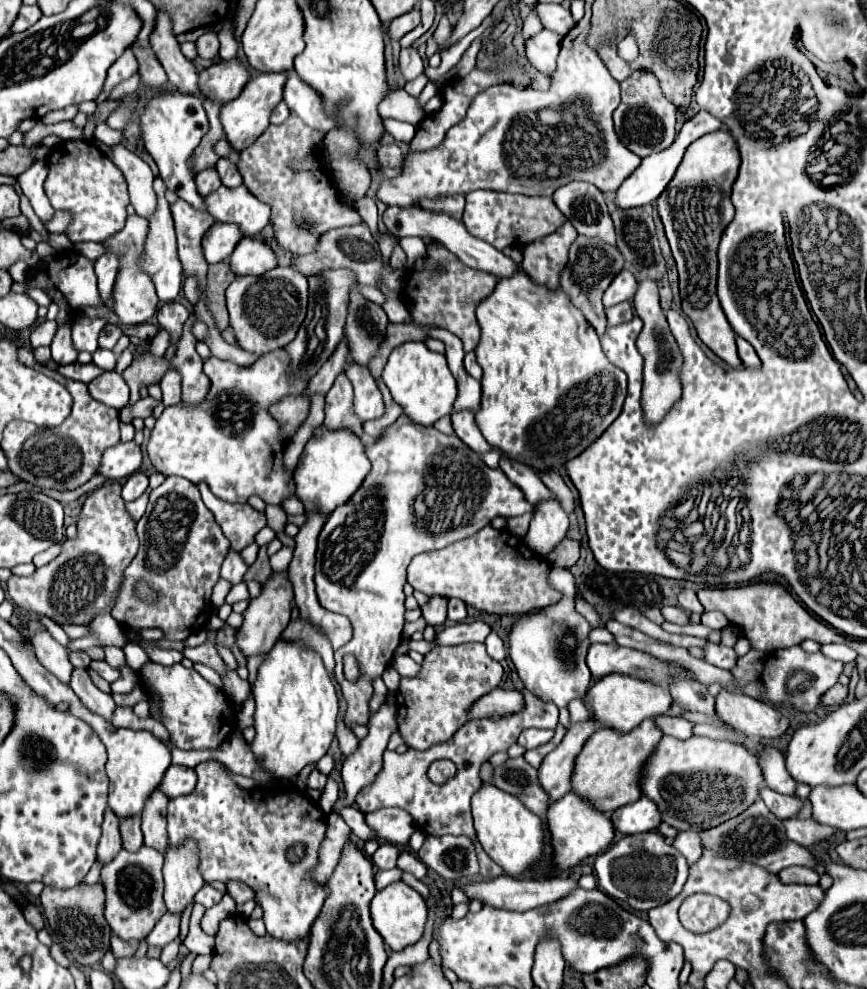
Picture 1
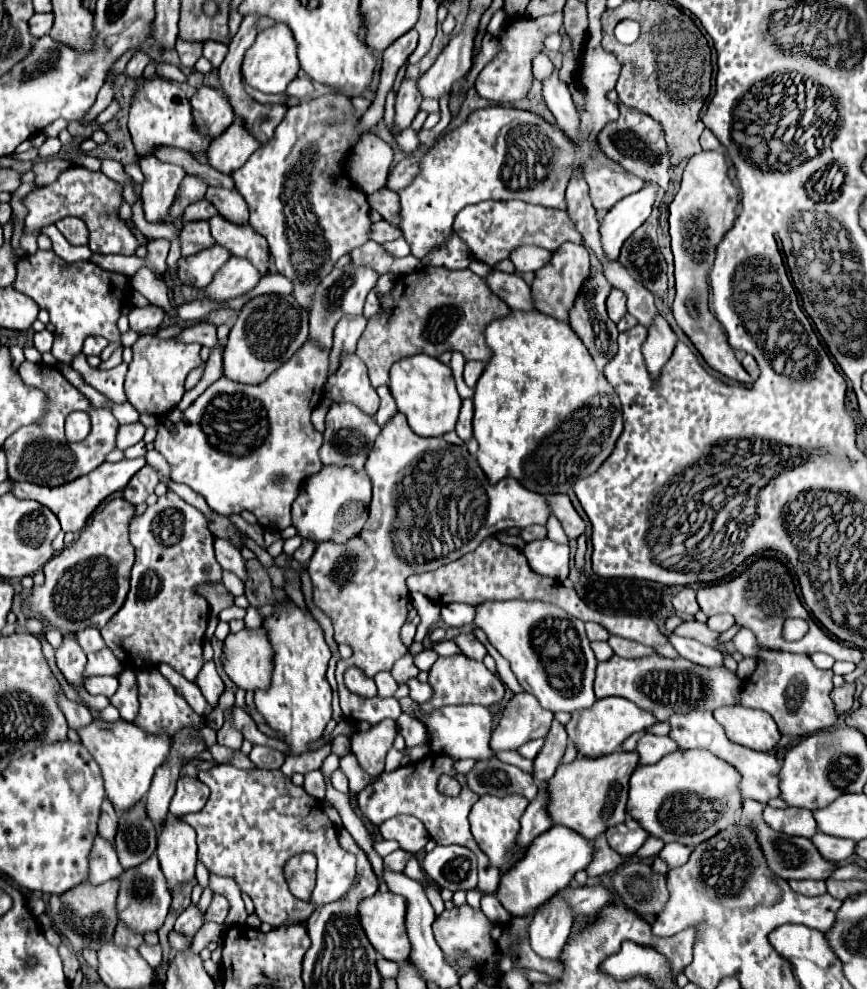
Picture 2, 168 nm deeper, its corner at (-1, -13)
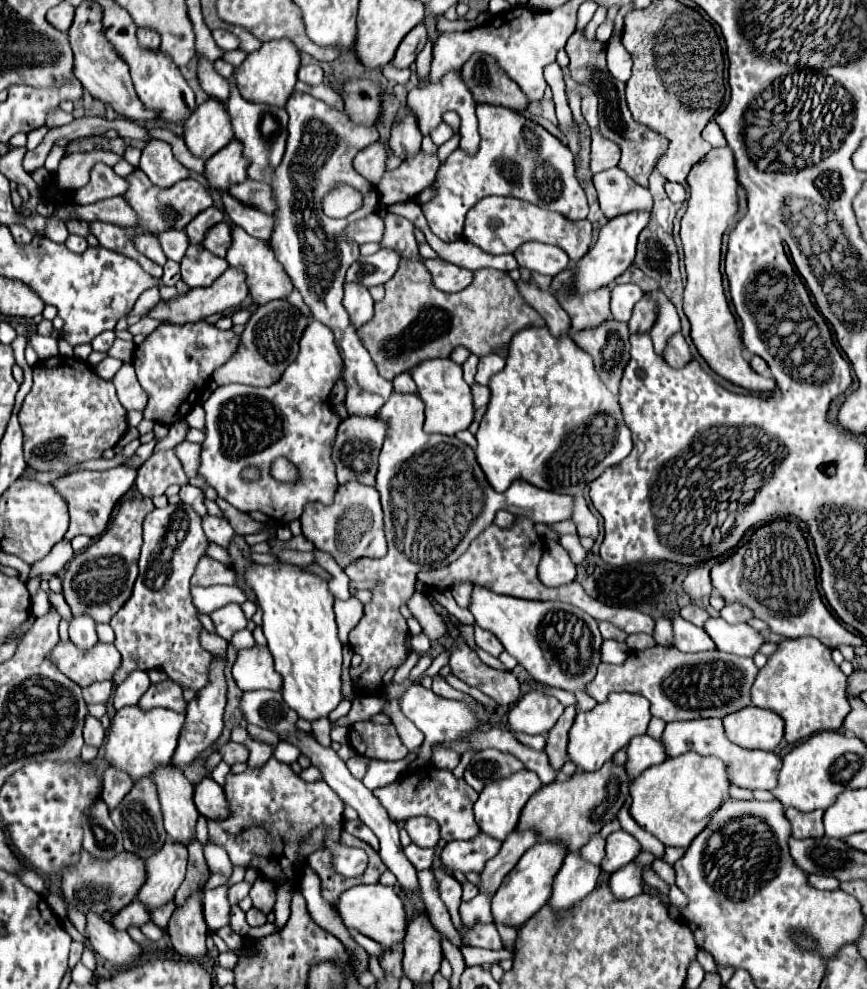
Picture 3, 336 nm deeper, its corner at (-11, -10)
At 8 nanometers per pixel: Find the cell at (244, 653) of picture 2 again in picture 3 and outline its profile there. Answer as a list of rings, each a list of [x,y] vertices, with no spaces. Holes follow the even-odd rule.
[[[253,645],[245,651],[237,651],[237,659],[233,663],[233,679],[243,691],[257,689],[281,689],[281,675],[273,669],[273,657],[267,647]]]

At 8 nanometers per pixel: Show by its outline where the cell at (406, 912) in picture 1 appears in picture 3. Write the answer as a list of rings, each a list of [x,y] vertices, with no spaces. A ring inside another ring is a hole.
[[[373,883],[373,885],[357,885],[351,887],[349,891],[345,891],[345,895],[339,897],[337,903],[337,913],[341,915],[343,923],[351,929],[357,929],[359,933],[371,937],[373,941],[385,945],[385,947],[393,947],[397,943],[401,943],[405,939],[405,931],[407,931],[407,915],[405,915],[405,905],[399,897],[397,887],[387,887],[381,883]]]

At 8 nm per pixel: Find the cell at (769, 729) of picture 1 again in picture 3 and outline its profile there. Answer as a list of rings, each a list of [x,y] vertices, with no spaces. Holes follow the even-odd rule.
[[[743,707],[723,719],[729,741],[745,749],[773,751],[783,739],[783,719],[769,709]]]

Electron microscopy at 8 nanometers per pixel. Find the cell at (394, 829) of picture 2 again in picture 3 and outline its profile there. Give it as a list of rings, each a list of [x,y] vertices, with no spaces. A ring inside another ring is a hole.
[[[411,817],[403,823],[411,841],[419,847],[435,847],[439,841],[439,823],[431,817]]]

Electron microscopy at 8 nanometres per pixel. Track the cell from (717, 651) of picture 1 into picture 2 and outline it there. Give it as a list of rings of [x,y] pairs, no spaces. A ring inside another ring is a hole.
[[[671,634],[671,644],[679,652],[679,656],[683,656],[695,664],[701,664],[701,666],[721,666],[723,664],[719,650],[711,650],[711,648],[703,646],[701,642],[695,642],[691,638]]]

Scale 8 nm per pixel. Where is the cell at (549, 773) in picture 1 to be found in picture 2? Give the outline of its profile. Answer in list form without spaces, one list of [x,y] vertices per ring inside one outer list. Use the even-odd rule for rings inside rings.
[[[541,786],[537,798],[533,798],[527,806],[527,810],[521,816],[521,830],[517,834],[515,850],[525,850],[539,834],[547,832],[551,828],[551,820],[547,816],[547,790]]]

